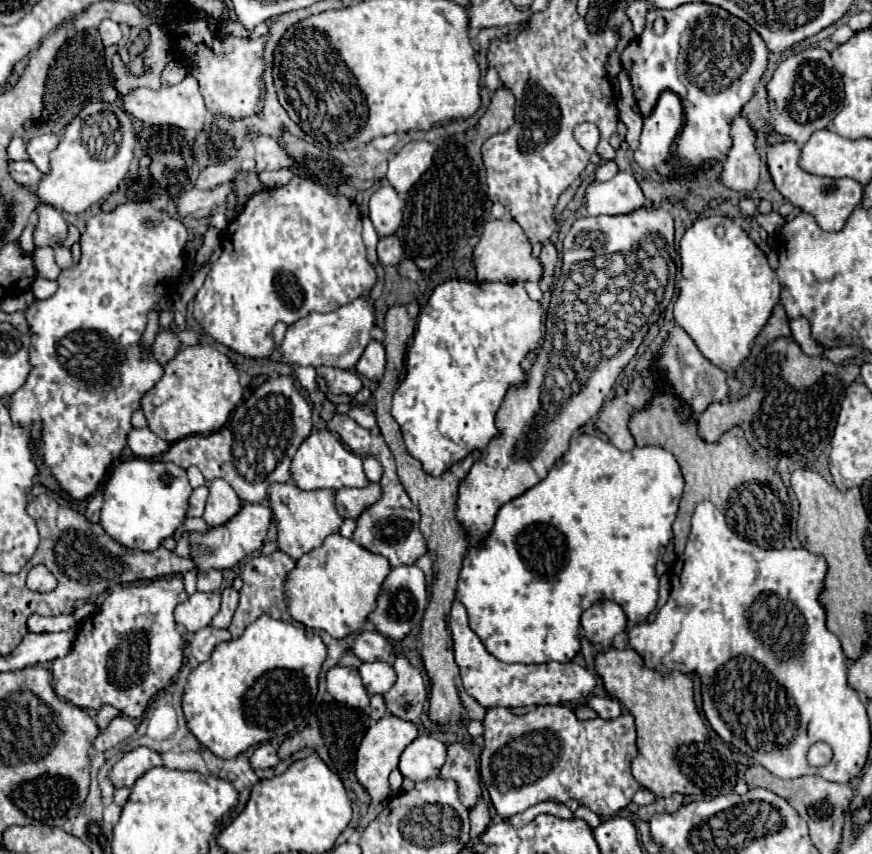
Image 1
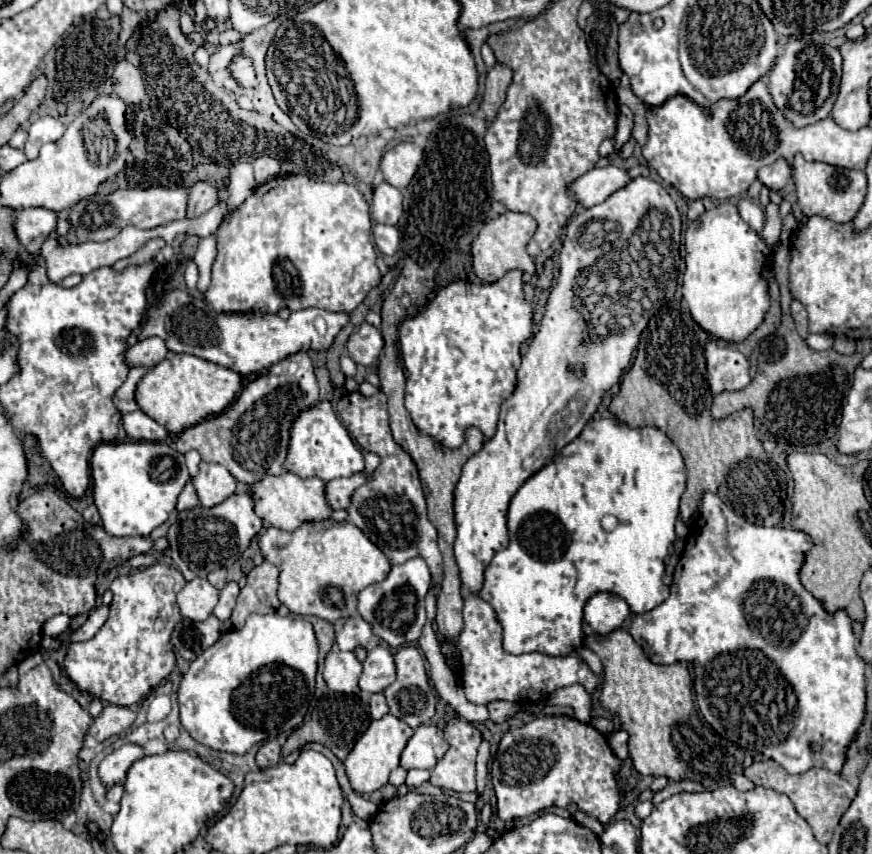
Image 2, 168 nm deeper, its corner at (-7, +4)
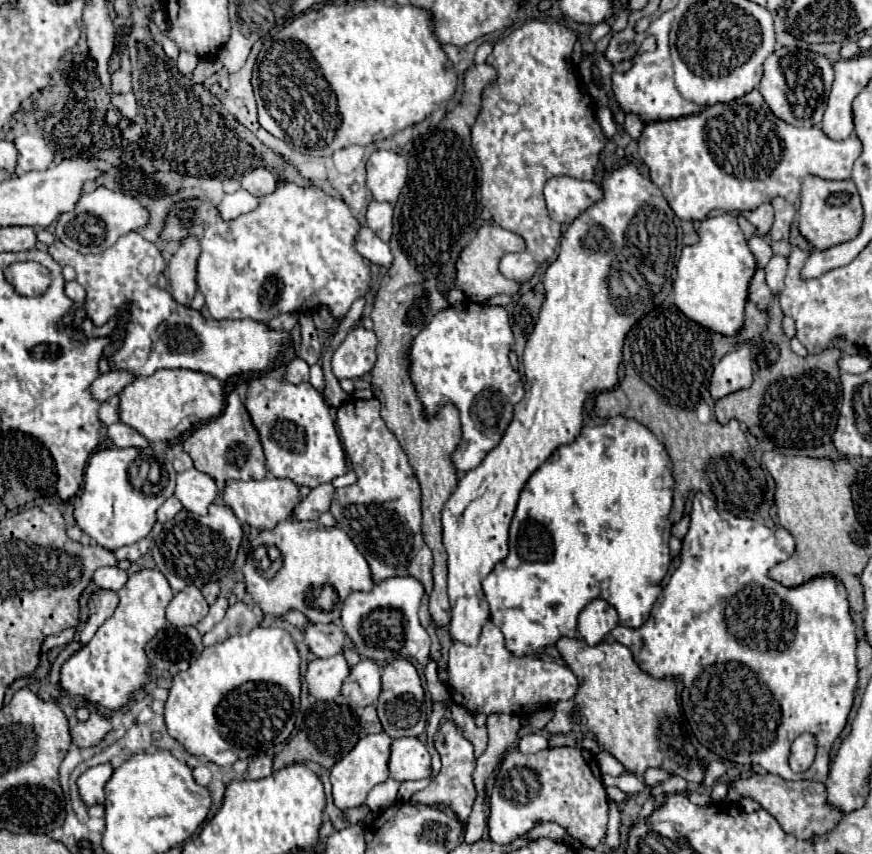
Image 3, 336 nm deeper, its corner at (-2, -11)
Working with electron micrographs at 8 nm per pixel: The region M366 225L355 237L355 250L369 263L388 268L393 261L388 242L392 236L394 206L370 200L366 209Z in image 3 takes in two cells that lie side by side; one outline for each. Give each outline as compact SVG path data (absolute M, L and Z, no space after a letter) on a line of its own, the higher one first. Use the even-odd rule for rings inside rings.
M371 199L366 210L367 227L376 233L378 239L389 242L392 236L394 206Z
M367 226L359 228L355 237L355 250L369 263L388 268L393 261L388 242L378 239L376 233Z

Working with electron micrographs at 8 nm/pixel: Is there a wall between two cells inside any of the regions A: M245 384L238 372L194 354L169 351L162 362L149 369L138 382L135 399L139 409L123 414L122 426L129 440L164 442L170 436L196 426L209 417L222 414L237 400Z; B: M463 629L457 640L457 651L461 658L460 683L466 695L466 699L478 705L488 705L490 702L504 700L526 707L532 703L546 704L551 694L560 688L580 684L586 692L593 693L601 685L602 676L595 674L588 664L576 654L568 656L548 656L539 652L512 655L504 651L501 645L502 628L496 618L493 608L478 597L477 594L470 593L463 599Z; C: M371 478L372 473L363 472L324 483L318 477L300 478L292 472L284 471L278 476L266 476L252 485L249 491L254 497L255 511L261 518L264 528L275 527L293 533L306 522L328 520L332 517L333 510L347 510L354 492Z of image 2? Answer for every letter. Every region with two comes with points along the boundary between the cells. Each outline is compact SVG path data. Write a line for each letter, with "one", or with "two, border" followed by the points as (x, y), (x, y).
A: two, border (139, 409), (157, 421), (170, 435)
B: one
C: two, border (325, 483), (327, 503), (333, 509)

